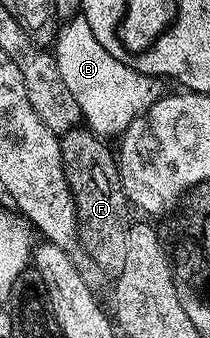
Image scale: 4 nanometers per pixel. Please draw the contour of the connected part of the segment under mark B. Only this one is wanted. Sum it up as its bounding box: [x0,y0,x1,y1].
[54,16,165,140]

